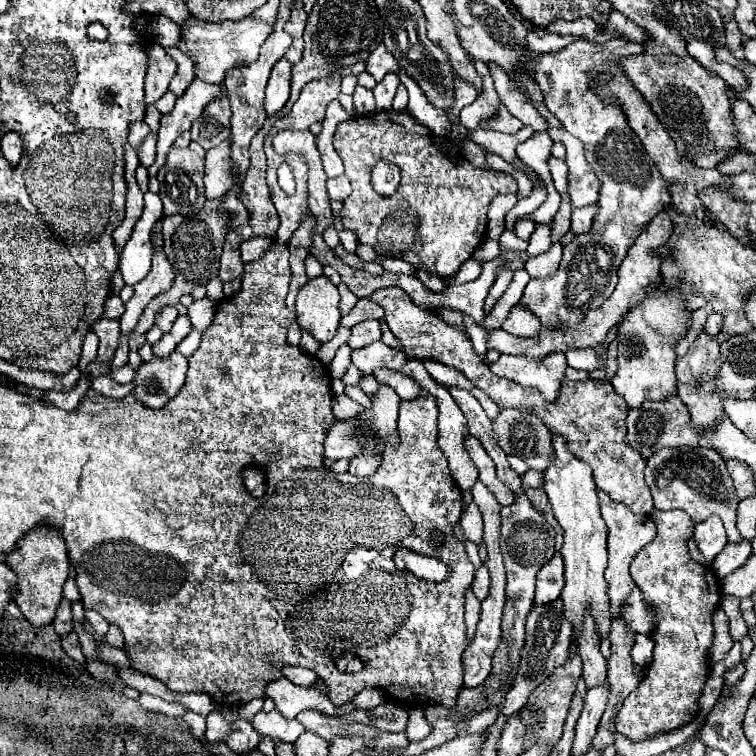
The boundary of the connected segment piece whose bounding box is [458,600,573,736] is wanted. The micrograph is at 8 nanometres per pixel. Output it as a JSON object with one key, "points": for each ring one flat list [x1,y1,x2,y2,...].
{"points":[[555,600,555,602,551,602,551,604,533,606,533,610,531,610,529,616,527,616,527,638,525,638,525,646,523,646,523,652,521,652,521,668,519,668,519,672,517,672,517,678,515,678,513,688,505,694,505,700,503,700,501,706,491,707,473,716,473,718,462,722,458,727,458,736,471,735,487,729,495,722,499,713,505,714,505,716,511,716,511,714,515,714,517,710,521,710,521,708,527,704,529,694,531,694,543,680,547,680,547,676,549,676,557,666,561,666,561,664,567,660,567,656,569,656,569,646,571,646,571,642,573,642,571,636,573,636,573,624,565,618,563,602,561,602,561,600]]}

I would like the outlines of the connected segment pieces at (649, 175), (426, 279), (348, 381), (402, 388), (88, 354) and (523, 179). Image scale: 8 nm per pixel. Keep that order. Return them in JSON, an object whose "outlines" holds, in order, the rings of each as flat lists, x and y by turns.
{"outlines":[[[609,40,605,44,575,42,557,54,541,54,535,58,535,82,539,84,549,112,585,144,585,158,595,170,601,192,597,200,597,216,589,232,575,236,563,250,561,268,549,278,531,278,525,286,521,304,539,316,543,326,573,326,593,308,599,308,615,290,617,268,625,260,627,250,643,232,647,222,671,202,671,184,659,176,649,160,643,144,629,128,615,100,603,102,589,90,587,72,599,74,607,64,619,62,621,56,639,54,641,44]],[[418,269,416,272,416,277,431,291,435,293,441,292,445,284,441,278,432,275,426,271]],[[353,364,347,368,347,372,345,372,345,376,343,376,343,384,345,386,359,386,361,384,361,378,363,378,363,374,359,372,359,368,355,368]],[[377,370,373,374,381,384,389,384,401,400,415,400,419,398,419,392,423,392,423,388,411,380,409,376,403,376,401,372,395,372,395,370]],[[89,332,85,336,85,342,83,342,83,352,81,352,81,360,79,360,79,368,85,368,89,362,93,362,97,356,97,336,95,332]],[[515,170,513,172,513,176,515,176,515,180,519,182,519,192,517,192,517,196,529,196,531,194,531,190,533,190,533,182,523,174,523,172,519,172,519,170]]]}

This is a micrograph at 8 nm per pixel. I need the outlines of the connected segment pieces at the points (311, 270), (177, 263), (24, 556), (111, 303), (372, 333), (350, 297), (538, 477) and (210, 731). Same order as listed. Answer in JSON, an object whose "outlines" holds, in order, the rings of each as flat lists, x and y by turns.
{"outlines":[[[307,256,307,260,305,260,305,268,307,268,307,276,309,276,309,278,317,278,317,276,323,274,323,266,321,266,321,262,319,262,317,258,313,258,313,256]],[[207,200,203,210,195,216,165,216,163,218,163,238,165,238,165,256,175,272,175,282,169,290,155,296,145,312,139,318,135,332,147,332,155,324,155,314,165,306,177,306,183,294,191,294,195,286,205,286,211,278,219,274,219,258,221,248,225,244,225,236,229,232,231,218,227,212,219,210,221,200]],[[37,526,17,542,15,552,9,552,5,556,5,564,11,566,19,576,15,604,19,606,23,616,37,628,49,626,63,600,63,584,69,574,69,558,59,532]],[[111,296,109,300,107,300,107,304,105,304,105,318,119,318,121,314,123,314,123,310,125,310,125,304,123,304,123,300,119,298,119,296]],[[365,320,351,328,351,338,347,344,355,350,355,348,365,348,375,340,381,340,381,324,379,320]],[[341,282,339,286,339,294,341,294,341,302,339,302,339,310,341,310,341,314,349,314,349,310,357,304,357,296,355,294,351,294,351,290]],[[529,469,523,476,522,476,522,483,530,488,538,488,541,487,543,484,543,475,540,472,535,470]],[[217,710,209,712,209,716,207,716,207,732,205,732,207,742,213,742,213,744,223,742,227,738,229,730,231,730,231,722,225,720,225,716,221,712,217,712]]]}

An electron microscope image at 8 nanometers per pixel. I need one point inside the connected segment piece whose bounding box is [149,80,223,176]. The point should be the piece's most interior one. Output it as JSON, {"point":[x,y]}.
{"point":[189,107]}

